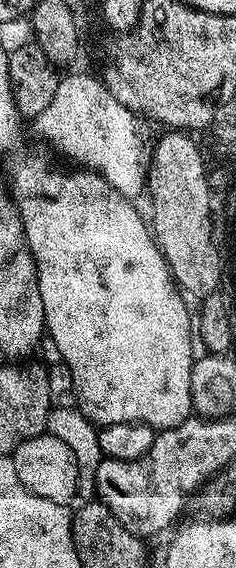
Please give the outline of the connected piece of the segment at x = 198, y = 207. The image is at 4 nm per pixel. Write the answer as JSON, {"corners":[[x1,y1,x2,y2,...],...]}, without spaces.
{"corners":[[164,131,152,149,150,228,172,272,173,282,185,294,193,293,196,299,203,299,218,284,218,262,208,236,207,194,201,172,205,166,190,144,191,139,184,131]]}

